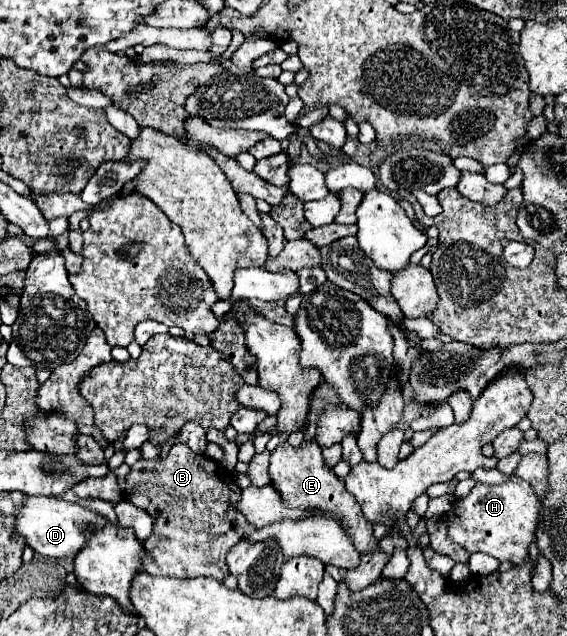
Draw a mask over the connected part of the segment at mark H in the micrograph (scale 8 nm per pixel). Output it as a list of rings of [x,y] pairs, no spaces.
[[[511,474],[505,482],[493,486],[477,482],[463,500],[455,500],[451,512],[445,514],[445,522],[449,524],[449,538],[471,554],[483,552],[499,562],[507,560],[515,566],[523,566],[529,558],[529,546],[535,542],[541,508],[543,504],[535,490],[525,480]]]

